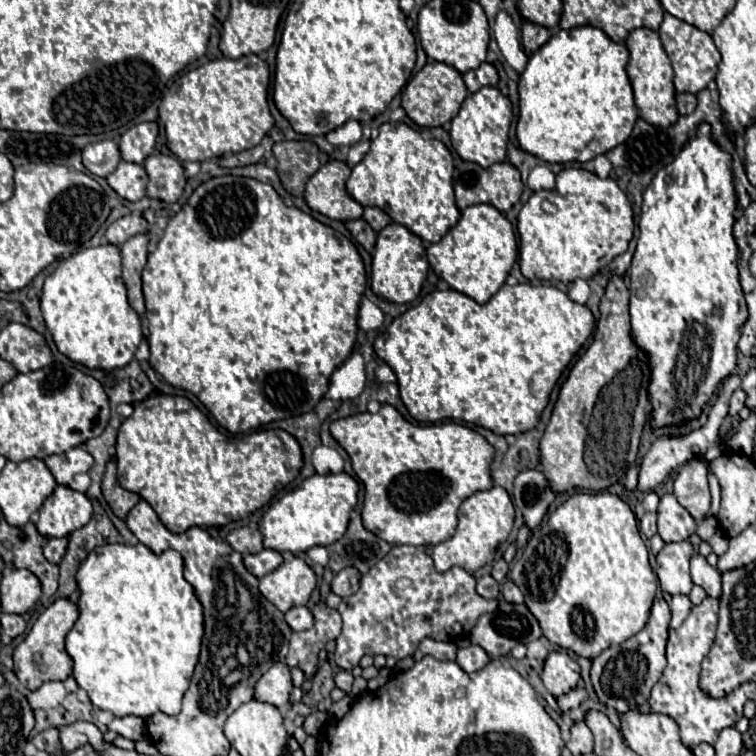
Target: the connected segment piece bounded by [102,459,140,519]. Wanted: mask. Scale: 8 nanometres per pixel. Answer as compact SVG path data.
M110 459L106 463L106 471L102 477L102 493L108 501L108 505L112 507L112 511L116 513L116 517L124 519L126 513L140 501L140 497L124 487L120 487L118 479L116 479L116 459Z

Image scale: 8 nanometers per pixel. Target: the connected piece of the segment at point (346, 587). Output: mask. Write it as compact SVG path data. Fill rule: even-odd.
M354 567L342 569L334 579L332 579L332 591L340 597L354 595L360 589L360 573Z

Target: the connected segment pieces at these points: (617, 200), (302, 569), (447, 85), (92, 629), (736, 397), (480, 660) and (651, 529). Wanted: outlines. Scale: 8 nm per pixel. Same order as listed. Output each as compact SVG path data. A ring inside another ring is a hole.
M562 169L556 175L554 191L538 191L524 203L518 215L518 233L520 233L520 271L526 279L540 281L562 281L572 283L576 279L590 279L602 267L606 267L616 255L628 249L628 243L634 235L634 213L626 193L618 187L614 179L600 179L596 173L586 169ZM550 201L556 205L556 213L544 213L542 203Z
M290 555L276 571L260 579L260 593L282 613L292 607L306 605L316 587L316 575L308 563Z
M430 61L402 89L402 107L404 107L406 115L416 125L420 125L420 127L440 127L440 125L448 123L454 115L458 115L458 109L460 109L462 101L466 99L466 95L468 95L468 89L466 89L466 83L464 83L460 71L456 71L454 67L450 67L446 63Z
M142 543L138 545L102 545L94 549L78 567L76 579L80 587L80 617L66 637L66 651L74 659L74 679L88 691L90 701L98 709L112 711L116 717L138 715L152 717L162 711L178 715L182 697L188 691L190 677L198 663L204 613L194 587L182 575L182 555L166 549L156 555Z
M736 389L732 393L732 397L730 397L730 411L728 411L730 417L736 417L738 415L738 411L744 407L744 399L746 399L746 393L742 389Z
M468 645L468 647L460 649L460 651L458 651L458 659L456 659L456 663L458 663L466 673L480 671L488 661L490 661L490 657L488 657L488 653L486 653L480 645Z
M646 513L640 519L640 531L644 533L644 537L652 537L656 533L656 513Z

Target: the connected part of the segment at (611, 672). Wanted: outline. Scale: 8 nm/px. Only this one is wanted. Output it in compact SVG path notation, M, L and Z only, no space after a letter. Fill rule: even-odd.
M656 599L652 605L650 619L638 635L630 637L622 645L608 647L596 659L592 659L590 679L600 703L604 703L606 707L614 707L618 713L628 713L640 709L648 701L652 687L658 683L666 667L664 647L668 637L668 623L670 623L670 607L664 599Z

